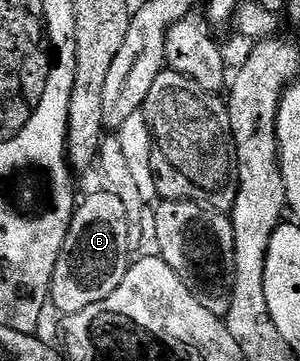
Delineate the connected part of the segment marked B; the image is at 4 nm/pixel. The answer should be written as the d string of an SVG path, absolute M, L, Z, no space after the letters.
M107 191L92 193L76 206L58 263L54 267L52 288L50 290L51 308L56 308L60 315L77 313L90 303L106 299L122 283L130 264L128 248L128 216L122 199Z

